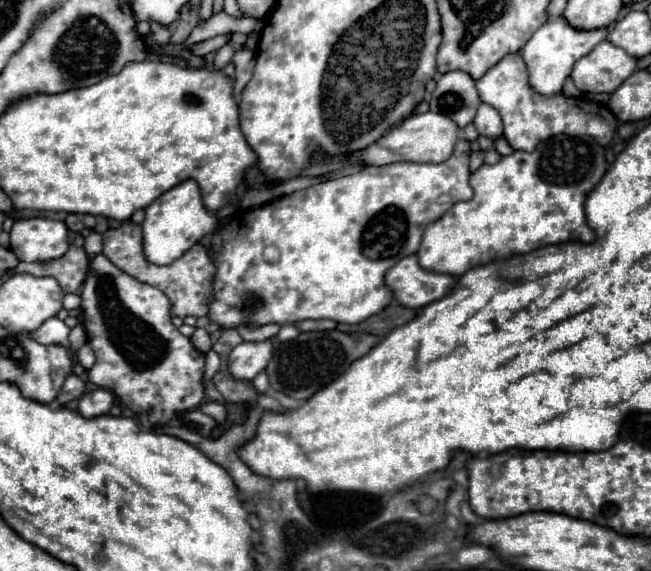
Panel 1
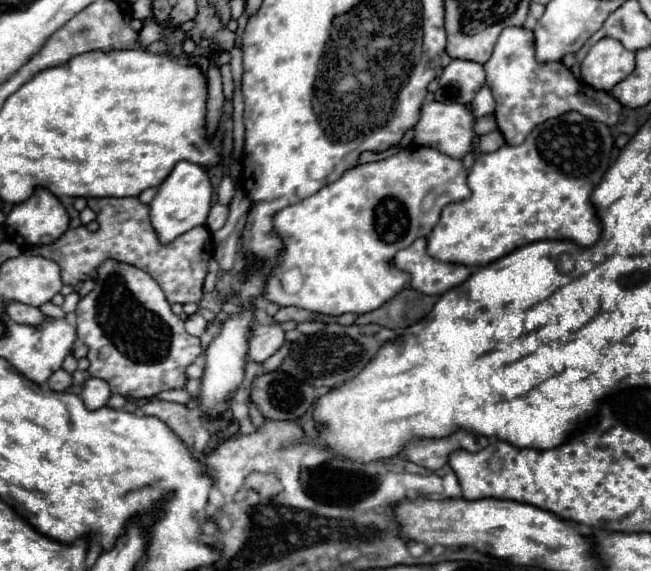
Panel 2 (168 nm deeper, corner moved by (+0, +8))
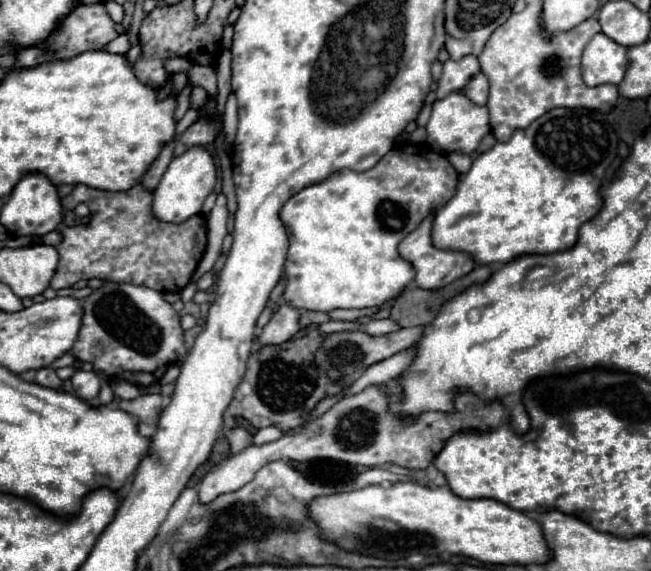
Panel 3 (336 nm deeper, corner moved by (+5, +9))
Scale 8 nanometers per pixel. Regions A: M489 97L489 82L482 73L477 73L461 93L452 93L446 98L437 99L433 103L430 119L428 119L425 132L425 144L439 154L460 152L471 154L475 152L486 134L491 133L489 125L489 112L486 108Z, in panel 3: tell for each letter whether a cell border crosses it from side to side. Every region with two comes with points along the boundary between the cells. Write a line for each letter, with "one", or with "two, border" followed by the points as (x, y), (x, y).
A: two, border (461, 93), (463, 92), (476, 105), (485, 106)

